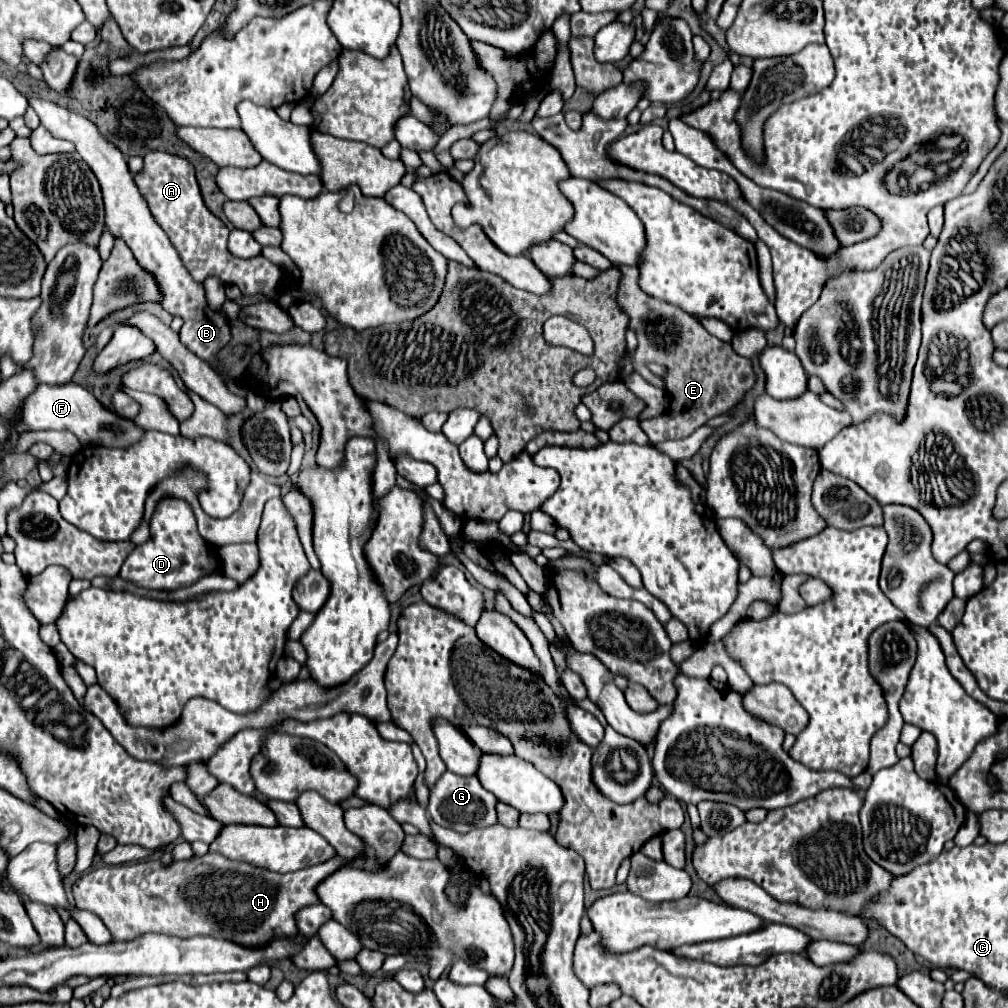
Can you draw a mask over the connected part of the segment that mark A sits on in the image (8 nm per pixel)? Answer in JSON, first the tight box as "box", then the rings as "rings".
{"box":[135,152,281,296],"rings":[[[149,152],[145,158],[145,166],[139,174],[135,174],[135,182],[139,192],[149,204],[151,214],[155,216],[157,224],[165,230],[171,244],[179,252],[183,264],[191,272],[197,282],[203,282],[207,276],[215,274],[221,278],[223,284],[235,284],[243,294],[263,294],[271,296],[277,292],[277,282],[281,278],[281,270],[263,256],[253,260],[235,258],[227,250],[227,226],[215,218],[207,206],[203,204],[201,190],[195,178],[195,168],[179,156],[167,152]]]}

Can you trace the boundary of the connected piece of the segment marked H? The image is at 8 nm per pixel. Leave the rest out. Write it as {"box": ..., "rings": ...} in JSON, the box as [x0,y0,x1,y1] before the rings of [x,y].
{"box":[73,852,343,944],"rings":[[[207,852],[205,856],[193,856],[189,860],[173,860],[169,866],[163,866],[159,860],[103,866],[81,876],[73,884],[73,896],[75,906],[95,912],[117,942],[135,940],[141,934],[157,932],[179,938],[223,936],[225,940],[235,940],[235,944],[267,944],[271,936],[295,936],[295,912],[309,904],[319,904],[315,894],[317,884],[333,874],[339,866],[343,866],[343,862],[343,858],[335,856],[323,864],[303,868],[299,872],[279,874],[265,868],[255,868],[247,862],[227,860],[215,852]]]}

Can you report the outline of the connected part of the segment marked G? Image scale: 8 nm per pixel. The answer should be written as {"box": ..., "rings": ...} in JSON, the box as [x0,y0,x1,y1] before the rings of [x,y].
{"box":[427,770,497,832],"rings":[[[447,770],[429,790],[427,812],[439,826],[451,828],[455,832],[469,832],[471,828],[485,828],[497,822],[495,804],[497,798],[489,790],[485,790],[479,780],[475,780],[475,776],[459,776]]]}

